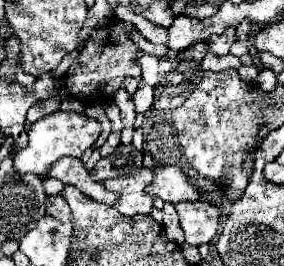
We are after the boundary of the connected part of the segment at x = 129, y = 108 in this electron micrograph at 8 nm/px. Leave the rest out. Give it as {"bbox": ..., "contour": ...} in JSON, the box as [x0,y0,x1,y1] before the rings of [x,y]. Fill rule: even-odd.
{"bbox":[115,91,135,143],"contour":[[[117,91],[115,93],[115,103],[119,105],[121,109],[121,121],[123,121],[123,131],[121,131],[121,143],[131,143],[131,137],[133,137],[133,121],[135,121],[135,105],[129,97],[129,93],[125,91]]]}

